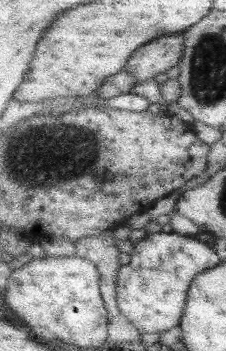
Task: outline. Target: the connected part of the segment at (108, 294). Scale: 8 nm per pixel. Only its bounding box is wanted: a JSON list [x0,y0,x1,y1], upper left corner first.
[75,224,133,321]

